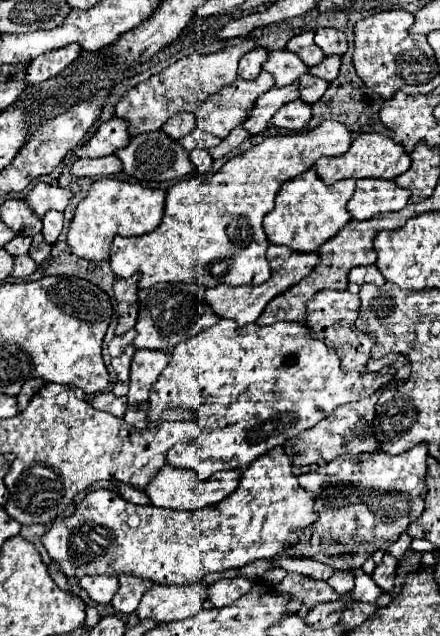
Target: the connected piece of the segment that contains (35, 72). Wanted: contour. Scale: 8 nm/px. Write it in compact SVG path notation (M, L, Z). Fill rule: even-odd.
M68 44L68 46L62 46L60 50L50 50L48 54L40 54L40 58L34 58L30 62L26 70L26 82L36 84L52 76L58 76L80 56L80 52L82 52L80 46Z

